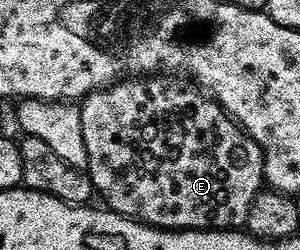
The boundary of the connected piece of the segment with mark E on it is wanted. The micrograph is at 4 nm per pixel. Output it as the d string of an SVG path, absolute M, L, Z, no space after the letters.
M126 77L121 81L112 83L108 87L101 87L98 91L91 91L85 99L81 100L80 125L84 129L84 149L88 149L86 167L90 176L90 184L100 196L101 202L109 210L127 215L130 219L137 219L139 223L151 223L154 227L167 227L169 231L224 231L238 229L245 224L248 209L252 209L252 201L264 187L262 173L262 150L251 135L247 135L239 124L227 115L220 104L207 92L191 85L186 81L179 81L174 77Z

